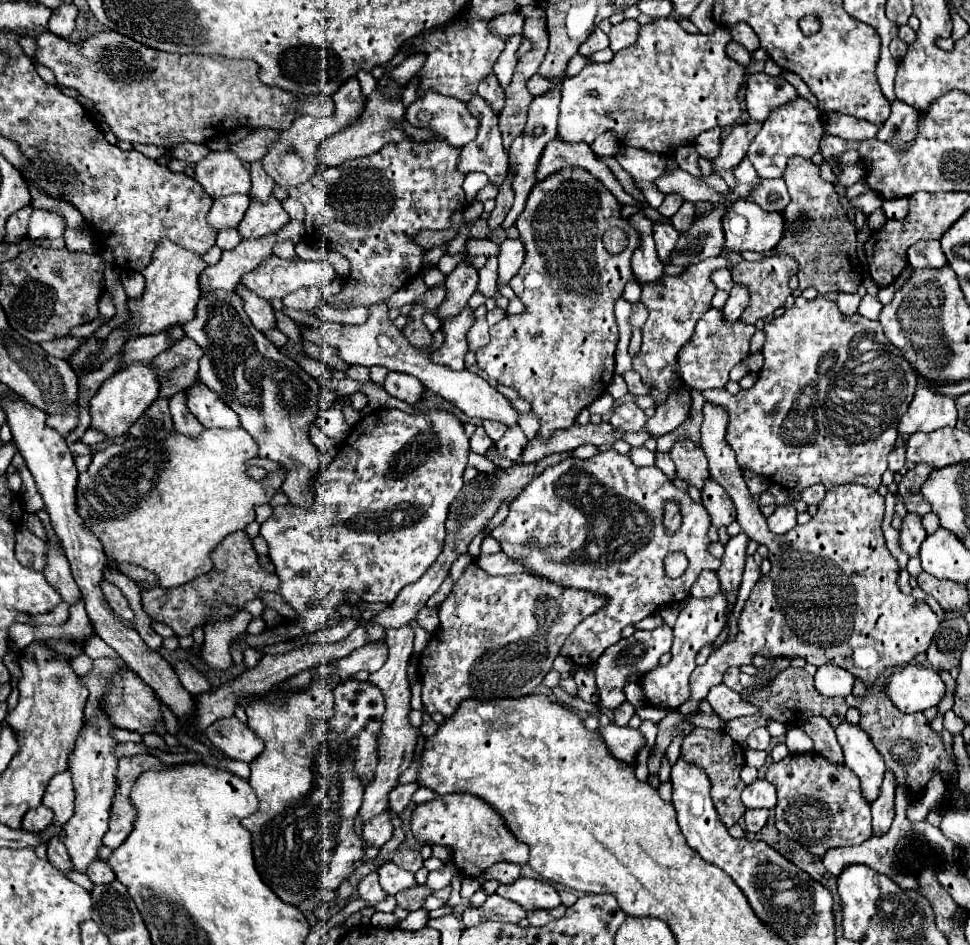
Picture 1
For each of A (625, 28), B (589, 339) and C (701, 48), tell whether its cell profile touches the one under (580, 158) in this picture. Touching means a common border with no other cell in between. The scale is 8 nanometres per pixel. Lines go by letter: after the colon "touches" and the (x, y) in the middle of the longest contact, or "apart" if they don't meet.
A: apart
B: touches (590, 173)
C: touches (573, 141)

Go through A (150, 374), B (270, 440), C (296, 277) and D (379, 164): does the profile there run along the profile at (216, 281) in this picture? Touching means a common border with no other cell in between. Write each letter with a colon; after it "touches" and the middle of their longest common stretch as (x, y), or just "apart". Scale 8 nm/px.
A: apart
B: touches (217, 288)
C: touches (255, 268)
D: touches (304, 229)

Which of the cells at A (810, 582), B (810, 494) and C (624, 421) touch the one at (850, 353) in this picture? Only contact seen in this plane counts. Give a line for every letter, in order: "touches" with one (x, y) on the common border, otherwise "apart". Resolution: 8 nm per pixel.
A: touches (726, 430)
B: touches (813, 485)
C: apart

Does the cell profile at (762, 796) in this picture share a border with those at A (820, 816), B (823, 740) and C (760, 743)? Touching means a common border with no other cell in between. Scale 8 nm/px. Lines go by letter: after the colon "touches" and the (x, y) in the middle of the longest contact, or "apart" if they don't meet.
A: touches (775, 788)
B: apart
C: apart

